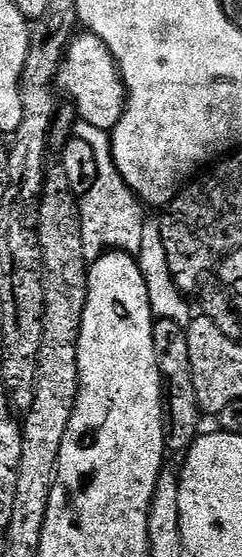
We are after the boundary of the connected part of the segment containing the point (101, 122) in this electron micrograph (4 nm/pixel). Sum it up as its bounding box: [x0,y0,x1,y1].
[57,33,127,133]

